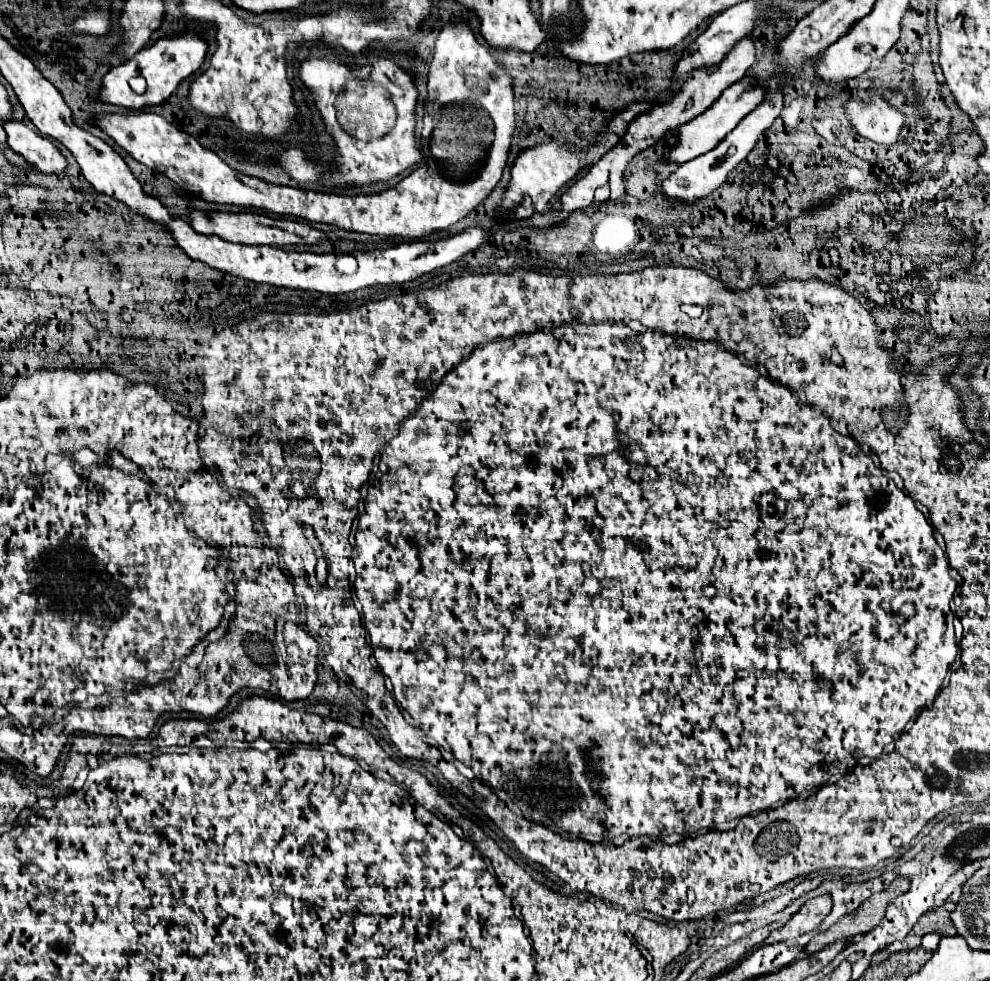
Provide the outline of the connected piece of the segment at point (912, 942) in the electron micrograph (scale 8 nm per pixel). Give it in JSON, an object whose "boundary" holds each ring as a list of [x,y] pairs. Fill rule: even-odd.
{"boundary":[[[946,902],[946,904],[942,904],[940,908],[936,908],[936,910],[930,910],[928,914],[924,914],[922,918],[920,918],[920,922],[916,922],[916,926],[914,926],[914,930],[908,934],[908,938],[904,940],[904,942],[894,942],[894,946],[888,946],[884,952],[878,952],[878,954],[874,954],[874,964],[876,962],[880,962],[880,960],[884,960],[886,956],[890,956],[892,952],[900,952],[900,950],[912,950],[912,948],[916,948],[916,946],[920,946],[920,938],[924,936],[924,934],[928,934],[928,932],[938,932],[938,934],[942,934],[942,936],[954,936],[956,934],[956,928],[954,928],[954,924],[952,924],[952,920],[950,920],[950,912],[954,910],[954,906],[950,904],[950,902]]]}

